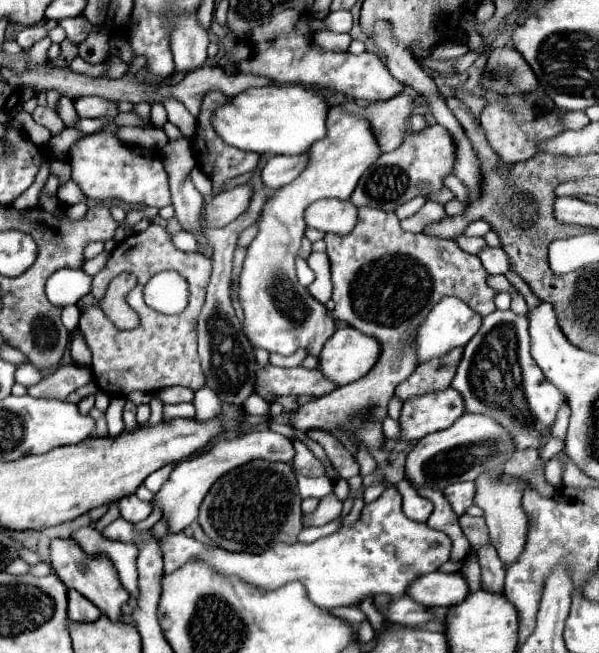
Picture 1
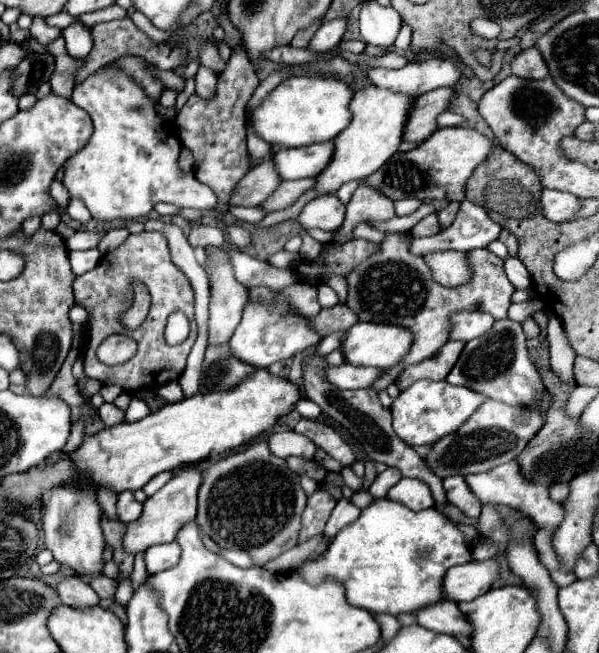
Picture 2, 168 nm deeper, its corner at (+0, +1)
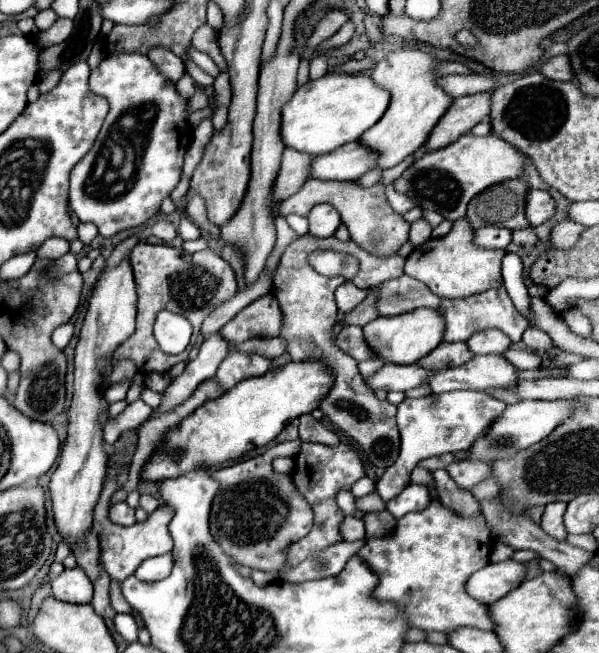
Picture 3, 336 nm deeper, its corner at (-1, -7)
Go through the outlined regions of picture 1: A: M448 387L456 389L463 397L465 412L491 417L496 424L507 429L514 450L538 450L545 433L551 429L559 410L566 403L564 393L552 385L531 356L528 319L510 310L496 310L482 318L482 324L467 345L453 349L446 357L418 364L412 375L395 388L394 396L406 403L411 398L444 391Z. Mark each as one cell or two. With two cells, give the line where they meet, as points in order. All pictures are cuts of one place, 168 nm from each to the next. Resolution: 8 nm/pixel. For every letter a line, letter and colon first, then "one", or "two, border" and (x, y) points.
A: two, border (464, 346), (462, 357), (450, 382), (451, 386)

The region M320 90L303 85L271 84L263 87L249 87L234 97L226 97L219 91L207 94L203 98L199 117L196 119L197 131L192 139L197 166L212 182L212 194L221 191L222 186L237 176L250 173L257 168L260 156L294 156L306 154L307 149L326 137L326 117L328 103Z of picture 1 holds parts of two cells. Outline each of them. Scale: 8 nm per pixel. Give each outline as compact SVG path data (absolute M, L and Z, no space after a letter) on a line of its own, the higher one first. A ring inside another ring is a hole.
M271 84L263 87L249 87L241 93L228 97L228 101L215 108L211 117L212 129L223 144L243 152L259 156L306 154L307 149L326 137L328 103L320 90L303 85Z
M219 91L209 93L203 98L201 111L199 112L199 117L196 119L197 131L192 139L192 147L194 149L197 166L207 175L207 177L209 177L209 179L211 179L213 195L220 192L222 186L228 180L254 171L260 160L260 156L257 153L243 152L241 149L223 144L223 140L220 140L217 133L215 133L215 130L212 129L212 114L215 112L215 108L223 105L226 101L228 101L228 97Z

